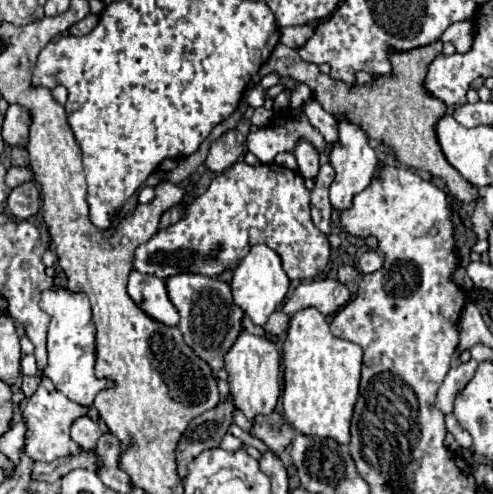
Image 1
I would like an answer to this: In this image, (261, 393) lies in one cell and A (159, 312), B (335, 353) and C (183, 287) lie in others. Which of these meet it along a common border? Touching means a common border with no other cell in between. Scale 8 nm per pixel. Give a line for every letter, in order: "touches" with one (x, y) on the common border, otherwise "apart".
A: apart
B: touches (280, 397)
C: touches (231, 347)

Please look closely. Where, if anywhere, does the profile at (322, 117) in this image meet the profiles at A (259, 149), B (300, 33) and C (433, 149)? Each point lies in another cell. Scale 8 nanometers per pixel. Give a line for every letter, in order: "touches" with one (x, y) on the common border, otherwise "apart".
A: touches (314, 127)
B: apart
C: touches (323, 106)

